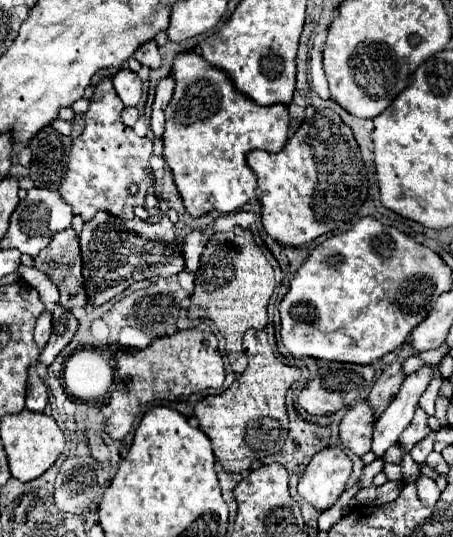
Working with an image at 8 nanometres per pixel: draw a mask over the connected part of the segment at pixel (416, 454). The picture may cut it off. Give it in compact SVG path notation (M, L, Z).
M431 430L419 444L415 444L413 448L411 448L411 458L417 462L417 464L423 464L425 462L425 458L433 452L433 442L435 442L435 434L437 434L437 430Z

